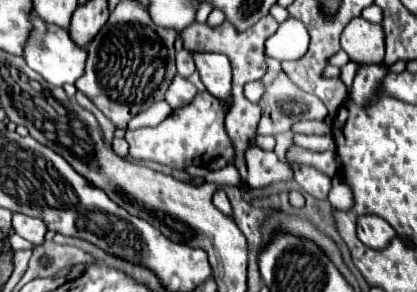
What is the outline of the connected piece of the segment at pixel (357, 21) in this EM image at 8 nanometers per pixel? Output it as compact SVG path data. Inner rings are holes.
M362 16L354 18L342 32L342 50L350 56L352 62L382 62L385 55L382 27L366 22Z

